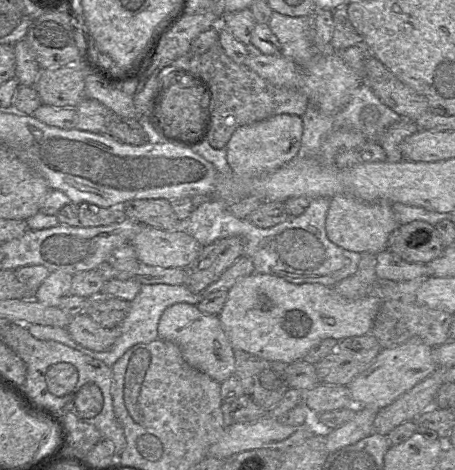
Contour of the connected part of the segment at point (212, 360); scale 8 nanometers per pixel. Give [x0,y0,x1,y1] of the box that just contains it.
[158,303,235,384]

